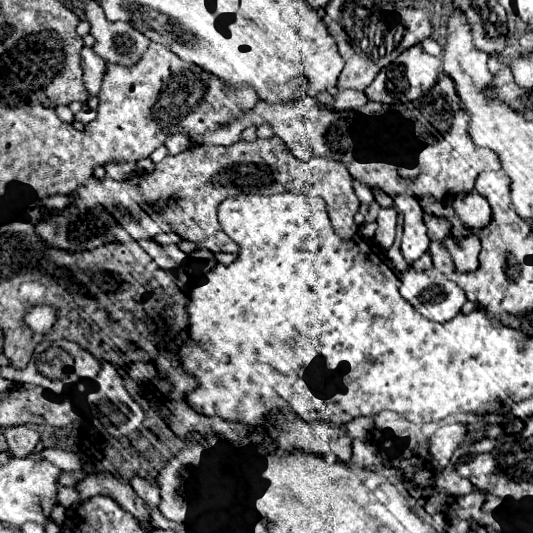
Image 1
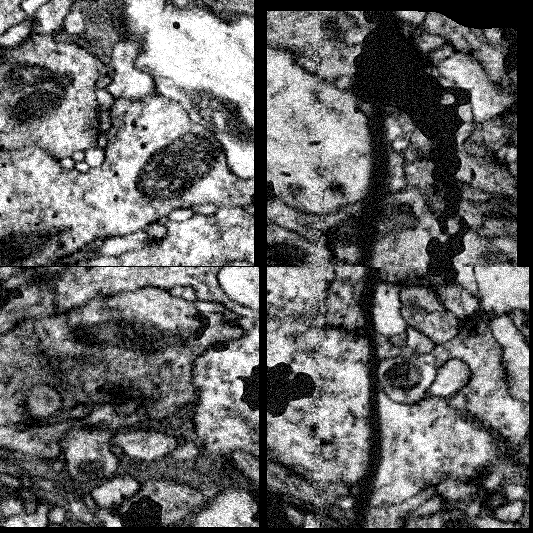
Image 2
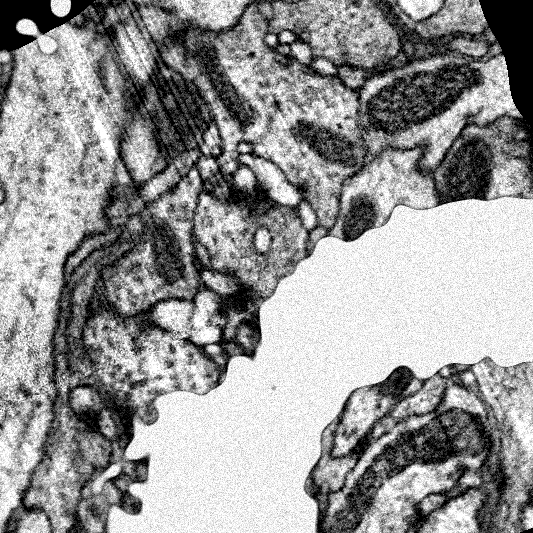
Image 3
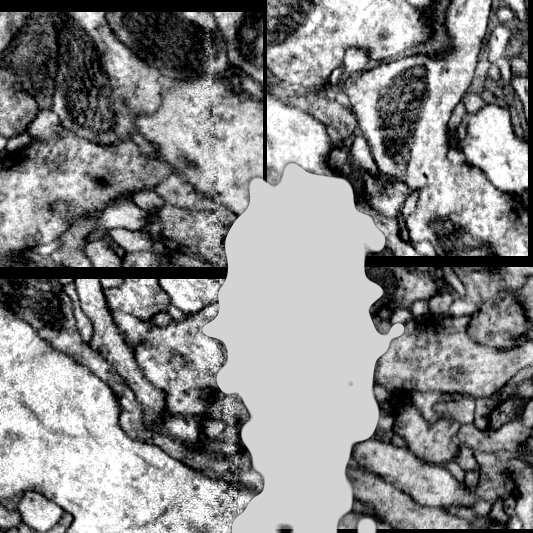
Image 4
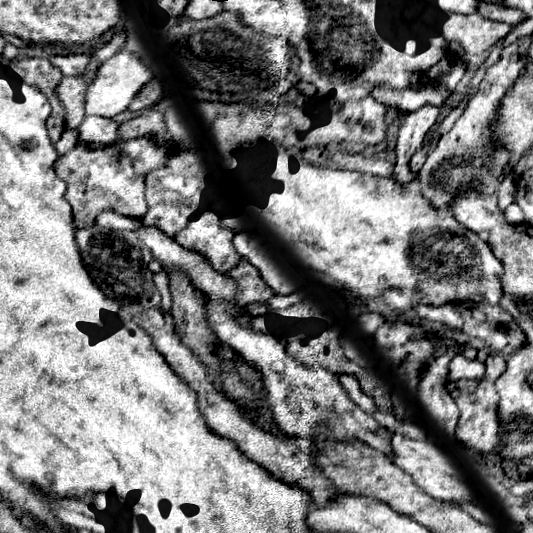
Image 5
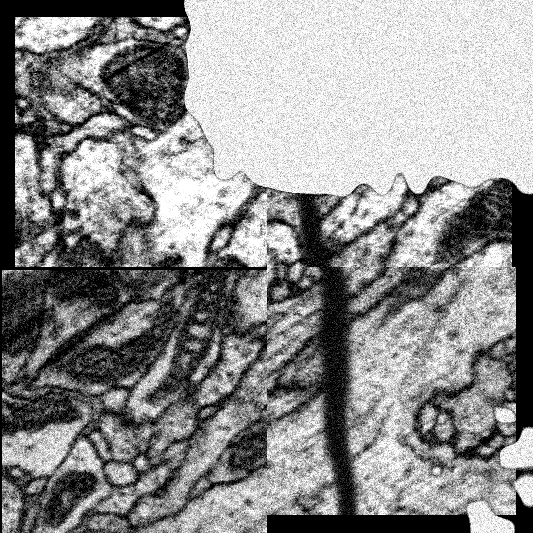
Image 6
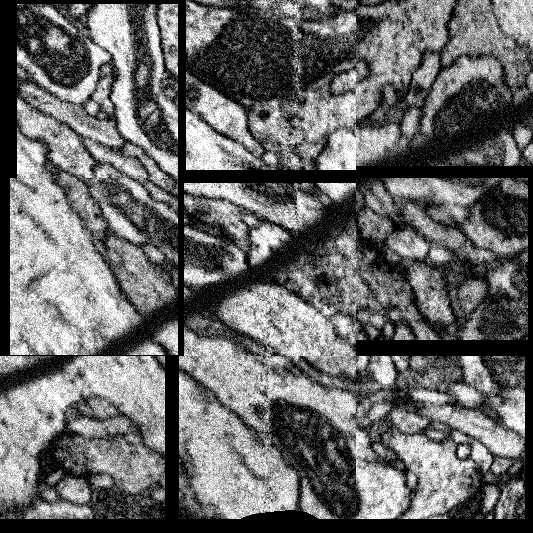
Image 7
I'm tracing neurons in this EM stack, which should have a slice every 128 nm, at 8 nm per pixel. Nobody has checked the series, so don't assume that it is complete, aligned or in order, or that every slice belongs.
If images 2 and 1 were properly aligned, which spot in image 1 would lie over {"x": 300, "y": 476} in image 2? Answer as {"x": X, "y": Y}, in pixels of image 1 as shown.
{"x": 307, "y": 407}

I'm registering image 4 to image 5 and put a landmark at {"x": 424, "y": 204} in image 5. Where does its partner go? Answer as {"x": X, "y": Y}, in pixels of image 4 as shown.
{"x": 368, "y": 144}

